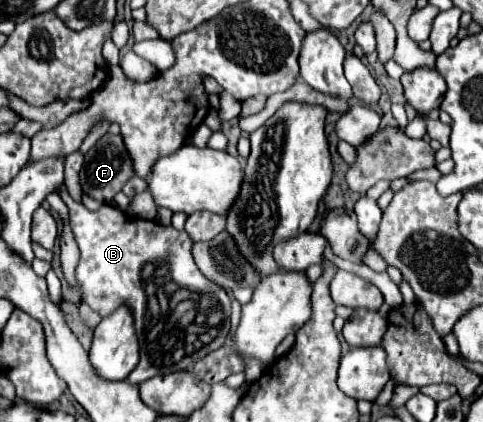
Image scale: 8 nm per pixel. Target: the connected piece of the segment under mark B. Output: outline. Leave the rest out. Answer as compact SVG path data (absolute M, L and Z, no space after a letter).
M63 185L61 189L57 189L57 193L69 207L69 225L81 249L81 259L75 271L81 289L81 301L87 303L93 311L97 311L101 317L111 315L121 305L127 305L131 309L141 347L141 359L139 365L127 377L129 383L139 385L155 375L187 371L197 361L207 357L211 351L217 351L219 347L225 345L229 335L231 301L223 287L209 281L197 269L191 255L193 241L185 231L159 225L157 221L127 217L121 209L111 205L103 205L99 211L89 211L81 203L75 203Z

